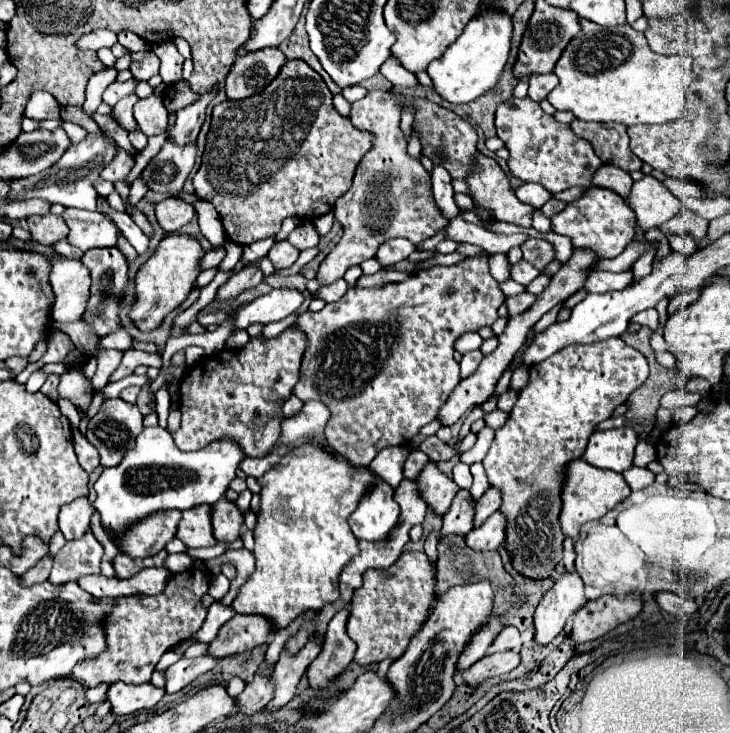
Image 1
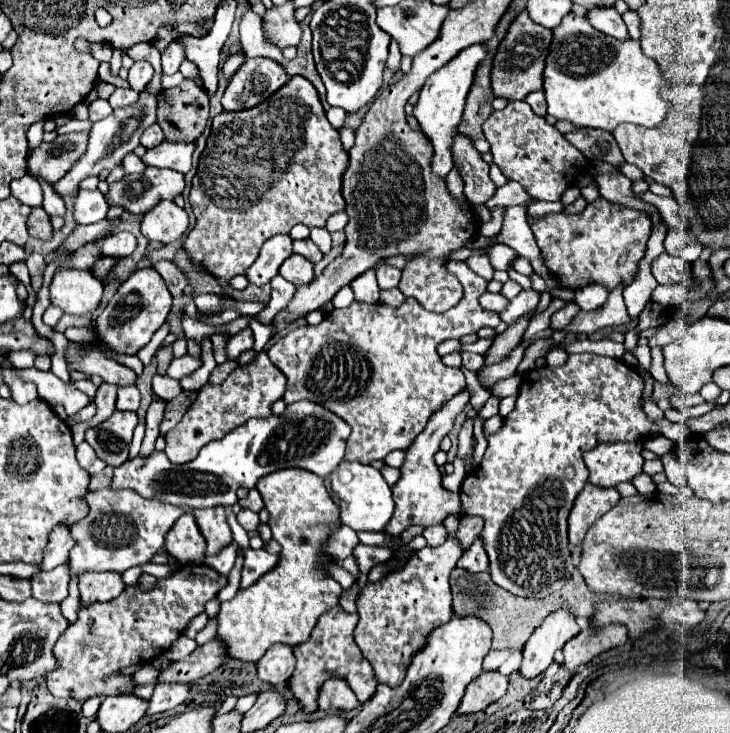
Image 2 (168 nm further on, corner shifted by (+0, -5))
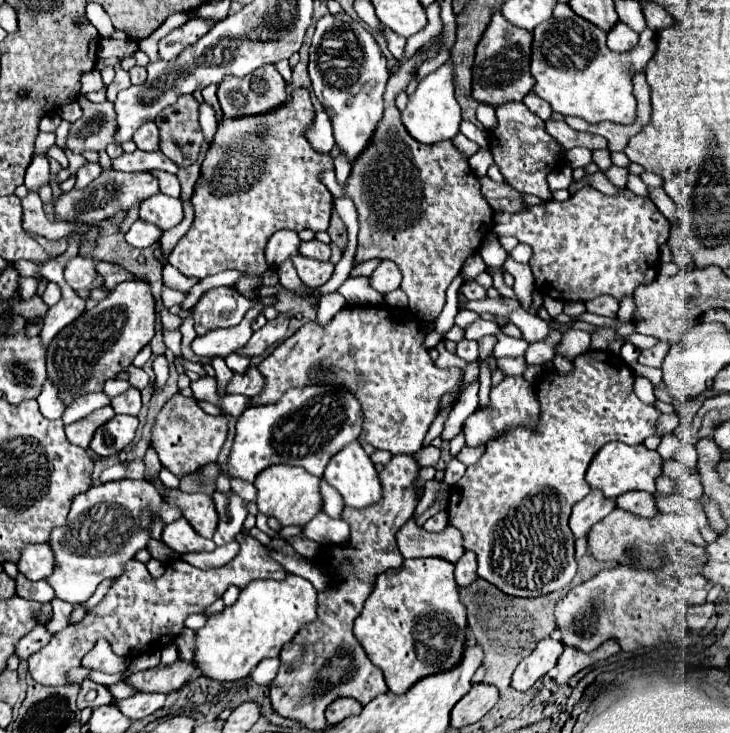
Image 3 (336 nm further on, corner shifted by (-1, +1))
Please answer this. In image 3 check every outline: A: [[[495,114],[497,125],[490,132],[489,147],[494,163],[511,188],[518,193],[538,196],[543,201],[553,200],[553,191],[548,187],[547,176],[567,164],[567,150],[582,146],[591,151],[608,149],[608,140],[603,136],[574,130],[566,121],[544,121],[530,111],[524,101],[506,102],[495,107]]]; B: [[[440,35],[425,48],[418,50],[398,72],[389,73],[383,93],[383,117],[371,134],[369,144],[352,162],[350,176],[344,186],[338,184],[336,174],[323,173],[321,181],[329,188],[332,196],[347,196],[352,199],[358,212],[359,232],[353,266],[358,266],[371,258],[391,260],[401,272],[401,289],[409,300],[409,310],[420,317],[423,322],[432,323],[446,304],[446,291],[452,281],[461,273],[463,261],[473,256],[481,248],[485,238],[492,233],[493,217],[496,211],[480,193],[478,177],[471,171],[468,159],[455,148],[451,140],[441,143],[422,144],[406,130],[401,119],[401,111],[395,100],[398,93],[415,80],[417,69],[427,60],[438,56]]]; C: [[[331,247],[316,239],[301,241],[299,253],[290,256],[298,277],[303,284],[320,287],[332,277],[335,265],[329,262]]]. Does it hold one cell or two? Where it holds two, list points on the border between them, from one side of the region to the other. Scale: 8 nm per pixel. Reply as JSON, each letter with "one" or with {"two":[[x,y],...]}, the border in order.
{"A":{"two":[[546,121],[545,129],[567,149]]},"B":"one","C":{"two":[[298,253],[310,258],[327,261]]}}

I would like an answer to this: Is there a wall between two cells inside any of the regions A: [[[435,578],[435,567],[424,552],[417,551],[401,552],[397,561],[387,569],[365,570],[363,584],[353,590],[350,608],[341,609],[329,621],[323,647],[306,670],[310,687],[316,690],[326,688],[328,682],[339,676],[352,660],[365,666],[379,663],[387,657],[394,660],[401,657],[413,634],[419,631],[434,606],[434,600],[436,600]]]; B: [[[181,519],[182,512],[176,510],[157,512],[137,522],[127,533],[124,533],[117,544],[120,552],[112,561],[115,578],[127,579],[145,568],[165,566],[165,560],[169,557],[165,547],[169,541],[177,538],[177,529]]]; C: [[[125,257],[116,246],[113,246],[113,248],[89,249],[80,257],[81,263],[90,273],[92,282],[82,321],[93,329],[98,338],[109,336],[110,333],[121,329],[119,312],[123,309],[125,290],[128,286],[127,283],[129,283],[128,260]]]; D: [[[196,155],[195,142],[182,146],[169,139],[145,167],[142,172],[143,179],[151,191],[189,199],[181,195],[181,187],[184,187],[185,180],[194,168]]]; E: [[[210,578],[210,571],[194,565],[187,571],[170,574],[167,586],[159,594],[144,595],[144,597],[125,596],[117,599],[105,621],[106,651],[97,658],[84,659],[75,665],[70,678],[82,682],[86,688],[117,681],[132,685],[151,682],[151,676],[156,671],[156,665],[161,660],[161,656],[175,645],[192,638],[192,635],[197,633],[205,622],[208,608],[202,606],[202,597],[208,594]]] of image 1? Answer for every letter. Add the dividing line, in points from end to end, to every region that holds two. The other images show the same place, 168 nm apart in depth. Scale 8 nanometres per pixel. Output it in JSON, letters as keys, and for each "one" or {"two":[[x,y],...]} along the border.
{"A":{"two":[[350,608],[345,629],[355,644],[354,659]]},"B":{"two":[[164,548],[150,556],[137,558],[127,552],[120,552]]},"C":"one","D":"one","E":"one"}

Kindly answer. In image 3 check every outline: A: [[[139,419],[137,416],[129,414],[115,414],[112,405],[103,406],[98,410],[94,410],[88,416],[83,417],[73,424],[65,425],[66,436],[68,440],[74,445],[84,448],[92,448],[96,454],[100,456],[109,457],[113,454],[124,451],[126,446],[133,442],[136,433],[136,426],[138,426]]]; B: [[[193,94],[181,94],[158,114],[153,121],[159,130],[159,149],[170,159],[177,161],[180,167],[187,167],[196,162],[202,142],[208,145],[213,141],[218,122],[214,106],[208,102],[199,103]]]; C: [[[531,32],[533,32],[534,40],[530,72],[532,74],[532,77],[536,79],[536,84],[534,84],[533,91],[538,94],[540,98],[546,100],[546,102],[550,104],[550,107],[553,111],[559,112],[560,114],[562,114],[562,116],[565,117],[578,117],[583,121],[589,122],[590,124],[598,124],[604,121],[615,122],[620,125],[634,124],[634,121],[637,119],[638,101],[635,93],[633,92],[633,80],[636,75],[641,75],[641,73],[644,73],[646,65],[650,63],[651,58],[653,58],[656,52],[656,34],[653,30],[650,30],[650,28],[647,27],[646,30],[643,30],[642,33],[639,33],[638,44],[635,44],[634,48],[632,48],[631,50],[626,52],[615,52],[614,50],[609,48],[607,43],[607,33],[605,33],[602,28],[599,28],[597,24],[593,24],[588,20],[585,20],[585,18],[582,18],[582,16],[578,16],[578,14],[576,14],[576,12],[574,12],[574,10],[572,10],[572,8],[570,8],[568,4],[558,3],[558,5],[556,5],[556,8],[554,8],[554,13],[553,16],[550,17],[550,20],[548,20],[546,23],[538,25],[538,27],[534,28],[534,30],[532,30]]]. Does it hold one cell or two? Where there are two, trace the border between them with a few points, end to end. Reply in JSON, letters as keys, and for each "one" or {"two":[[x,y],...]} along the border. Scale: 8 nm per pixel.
{"A":{"two":[[115,415],[108,419],[93,434],[88,444],[89,447]]},"B":{"two":[[199,105],[198,120],[204,140]]},"C":"one"}

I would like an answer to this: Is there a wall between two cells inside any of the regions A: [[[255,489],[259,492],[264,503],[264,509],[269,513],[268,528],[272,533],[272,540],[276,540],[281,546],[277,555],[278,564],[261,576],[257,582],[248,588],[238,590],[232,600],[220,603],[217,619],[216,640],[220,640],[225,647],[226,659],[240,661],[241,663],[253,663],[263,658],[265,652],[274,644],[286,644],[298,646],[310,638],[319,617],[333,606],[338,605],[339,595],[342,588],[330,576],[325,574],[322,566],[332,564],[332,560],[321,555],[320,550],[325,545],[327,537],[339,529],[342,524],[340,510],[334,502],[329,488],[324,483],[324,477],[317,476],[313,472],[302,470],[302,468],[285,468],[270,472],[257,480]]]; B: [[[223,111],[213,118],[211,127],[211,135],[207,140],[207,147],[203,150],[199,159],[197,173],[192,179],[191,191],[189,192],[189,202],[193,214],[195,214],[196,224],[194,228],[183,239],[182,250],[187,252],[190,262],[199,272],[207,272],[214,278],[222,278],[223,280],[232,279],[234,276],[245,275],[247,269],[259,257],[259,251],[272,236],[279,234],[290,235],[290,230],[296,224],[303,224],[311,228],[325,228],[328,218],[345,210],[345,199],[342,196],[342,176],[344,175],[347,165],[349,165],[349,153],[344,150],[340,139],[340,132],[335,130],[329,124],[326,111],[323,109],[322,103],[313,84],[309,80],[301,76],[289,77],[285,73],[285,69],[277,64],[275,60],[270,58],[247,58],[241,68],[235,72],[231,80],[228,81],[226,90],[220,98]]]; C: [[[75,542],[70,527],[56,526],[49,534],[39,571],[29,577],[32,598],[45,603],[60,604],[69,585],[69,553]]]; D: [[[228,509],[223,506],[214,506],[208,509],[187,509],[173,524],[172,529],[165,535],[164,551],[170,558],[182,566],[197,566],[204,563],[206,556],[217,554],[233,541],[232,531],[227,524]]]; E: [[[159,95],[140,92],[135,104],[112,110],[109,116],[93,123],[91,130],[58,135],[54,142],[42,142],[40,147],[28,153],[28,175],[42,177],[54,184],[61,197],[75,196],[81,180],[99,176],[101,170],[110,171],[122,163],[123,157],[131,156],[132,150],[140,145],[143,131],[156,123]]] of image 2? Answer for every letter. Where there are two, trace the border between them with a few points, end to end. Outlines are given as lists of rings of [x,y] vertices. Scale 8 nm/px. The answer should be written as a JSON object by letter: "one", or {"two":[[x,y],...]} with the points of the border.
{"A":"one","B":{"two":[[290,77],[272,94],[253,107],[235,111],[223,111]]},"C":{"two":[[67,563],[57,565],[50,570],[39,571]]},"D":{"two":[[187,509],[192,514],[194,522],[204,539],[204,553],[206,555]]},"E":{"two":[[90,130],[84,152],[73,163],[71,168],[53,183]]}}

